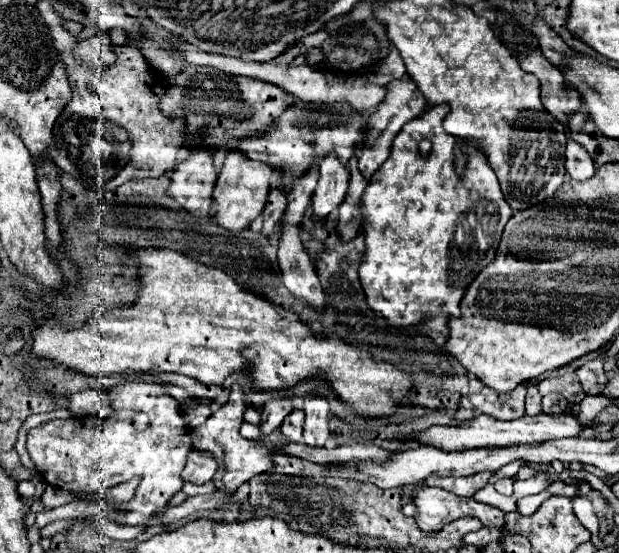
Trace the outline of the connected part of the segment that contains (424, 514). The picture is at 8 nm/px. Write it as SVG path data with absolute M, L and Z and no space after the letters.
M421 485L417 489L413 489L411 499L417 507L417 515L415 521L419 525L421 531L439 531L443 529L443 525L461 519L461 517L477 517L481 519L483 527L501 527L503 525L503 517L505 513L475 501L473 497L457 497L445 489L435 489L435 487L427 487Z

